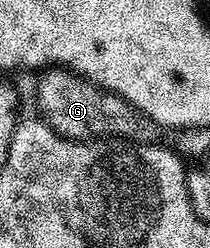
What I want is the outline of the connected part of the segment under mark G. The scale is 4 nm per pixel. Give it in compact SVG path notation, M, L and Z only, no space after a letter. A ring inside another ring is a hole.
M58 67L48 68L38 74L39 82L35 85L35 101L39 104L38 116L47 122L54 133L60 133L62 137L68 137L71 141L90 141L92 139L118 139L120 141L134 141L136 143L151 143L156 140L157 126L149 115L137 111L125 99L121 99L115 93L102 89L100 85L79 77L69 69Z

